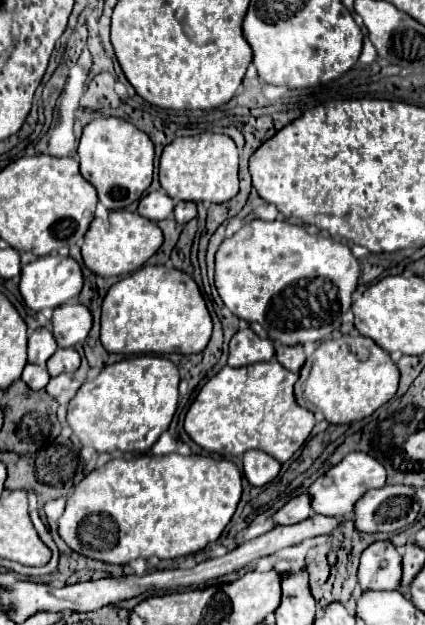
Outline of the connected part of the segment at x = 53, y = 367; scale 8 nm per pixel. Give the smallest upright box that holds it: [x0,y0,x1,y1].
[48,349,80,375]

